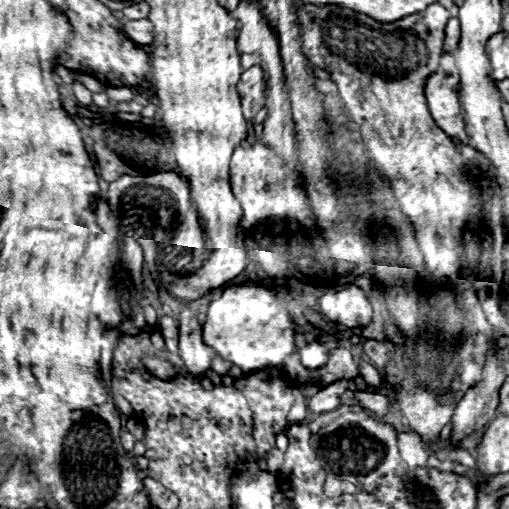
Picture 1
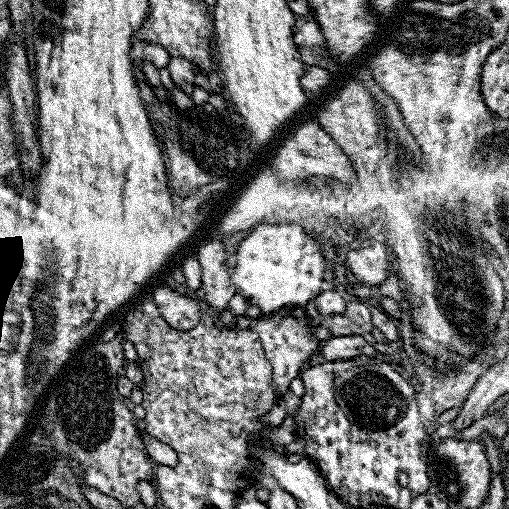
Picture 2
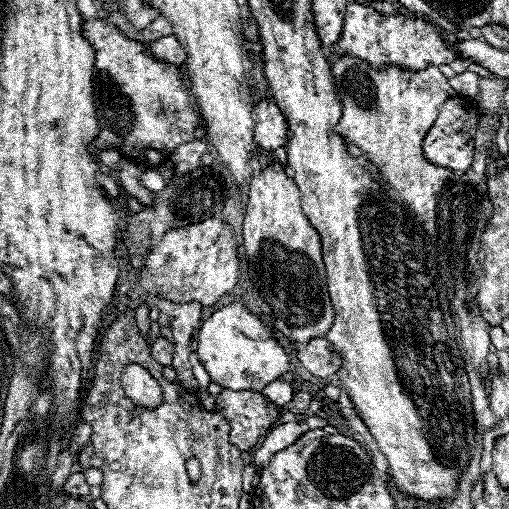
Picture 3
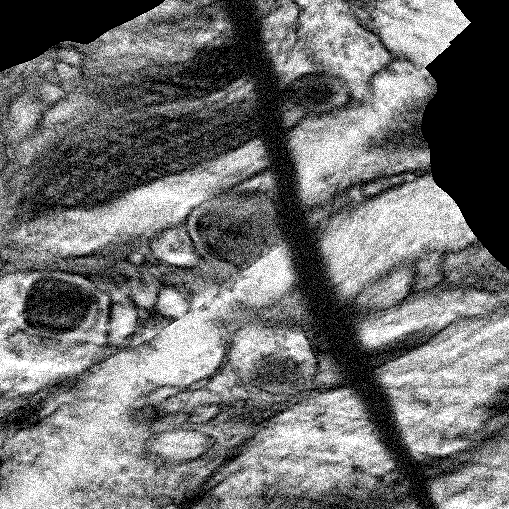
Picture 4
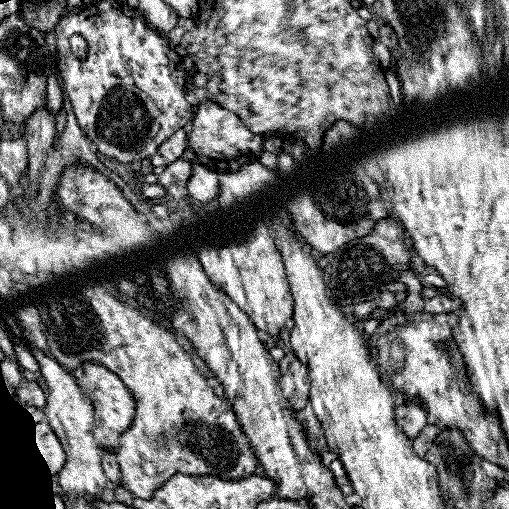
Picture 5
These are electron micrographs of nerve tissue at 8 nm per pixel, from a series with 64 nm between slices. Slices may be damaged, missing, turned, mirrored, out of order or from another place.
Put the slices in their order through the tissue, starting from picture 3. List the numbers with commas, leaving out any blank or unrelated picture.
3, 4, 5, 2, 1

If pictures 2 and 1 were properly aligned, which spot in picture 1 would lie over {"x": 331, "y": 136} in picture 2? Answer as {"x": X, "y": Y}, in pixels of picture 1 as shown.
{"x": 292, "y": 168}

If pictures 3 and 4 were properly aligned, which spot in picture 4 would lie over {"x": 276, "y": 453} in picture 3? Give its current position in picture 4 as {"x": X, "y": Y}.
{"x": 103, "y": 344}

